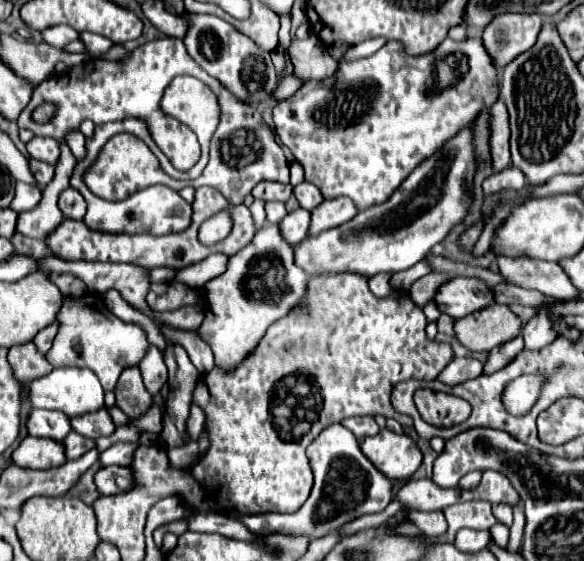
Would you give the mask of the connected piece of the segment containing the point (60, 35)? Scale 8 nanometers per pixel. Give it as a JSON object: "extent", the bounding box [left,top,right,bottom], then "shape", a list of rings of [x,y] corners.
{"extent":[41,24,79,48],"shape":[[[61,24],[61,26],[51,26],[51,28],[41,30],[41,38],[45,44],[53,44],[53,48],[63,48],[67,42],[77,40],[79,34],[77,30]]]}

